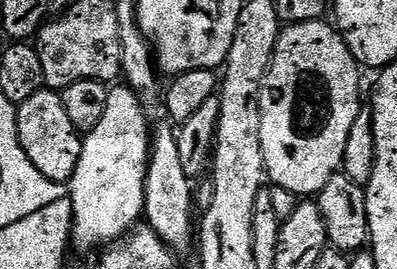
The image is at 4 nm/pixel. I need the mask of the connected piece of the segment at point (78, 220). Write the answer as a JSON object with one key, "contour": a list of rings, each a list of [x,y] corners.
{"contour":[[[113,87],[108,94],[106,114],[102,114],[102,122],[98,122],[98,126],[94,126],[94,130],[83,137],[82,154],[70,181],[70,199],[73,204],[74,240],[84,248],[96,248],[99,244],[111,245],[127,237],[129,231],[141,223],[146,198],[148,158],[152,151],[150,124],[148,128],[148,120],[144,115],[146,109],[131,88]]]}

